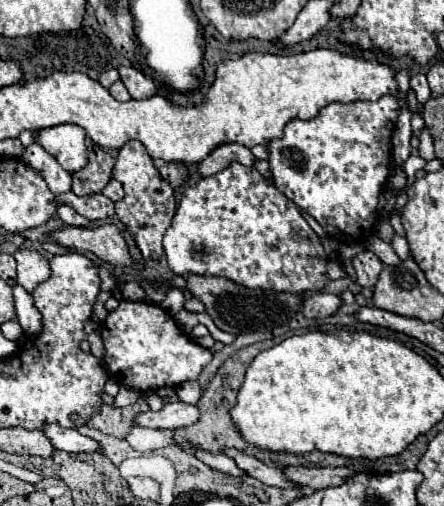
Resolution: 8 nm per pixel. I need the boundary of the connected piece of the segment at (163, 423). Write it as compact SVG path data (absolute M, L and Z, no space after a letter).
M183 401L167 403L161 411L145 411L133 417L133 423L149 429L179 429L189 427L199 419L199 409Z

